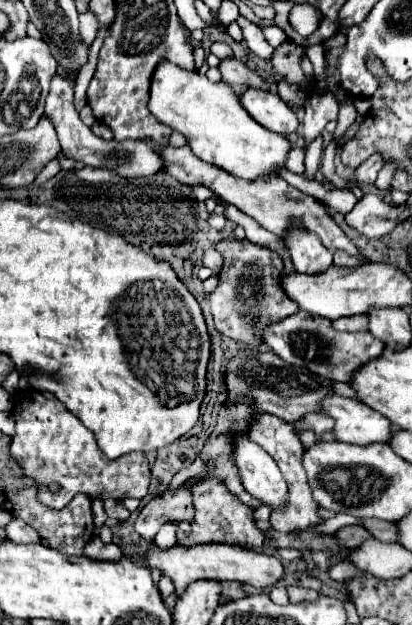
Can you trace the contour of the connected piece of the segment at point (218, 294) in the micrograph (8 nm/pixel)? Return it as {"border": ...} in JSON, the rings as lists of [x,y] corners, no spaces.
{"border":[[[229,236],[229,238],[221,240],[215,248],[225,258],[225,264],[223,264],[223,268],[219,272],[219,286],[209,294],[215,328],[221,334],[229,336],[229,338],[241,340],[247,348],[253,348],[253,346],[261,344],[261,330],[267,324],[283,320],[285,316],[291,316],[291,314],[295,314],[299,310],[299,306],[291,298],[287,298],[287,294],[279,286],[279,276],[283,272],[283,260],[281,260],[281,256],[277,252],[273,252],[273,250],[265,248],[265,246],[257,246],[257,244],[249,242],[247,238],[245,240],[235,240],[233,236]]]}

